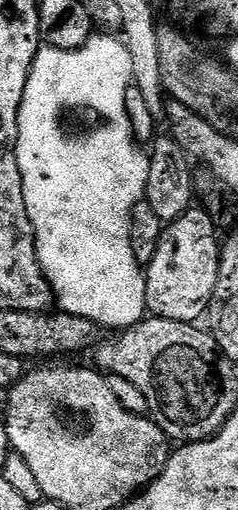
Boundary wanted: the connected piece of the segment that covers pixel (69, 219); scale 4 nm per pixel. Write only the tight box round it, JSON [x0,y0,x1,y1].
[18,34,149,329]

